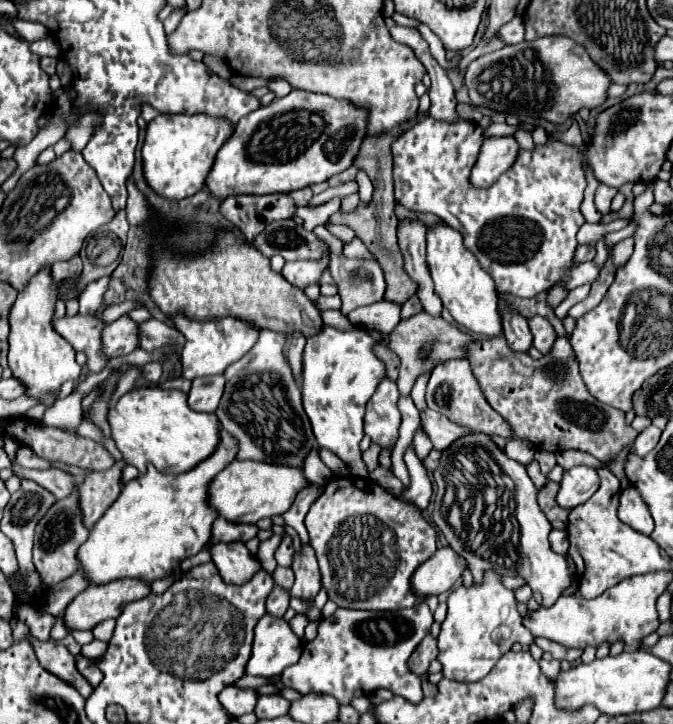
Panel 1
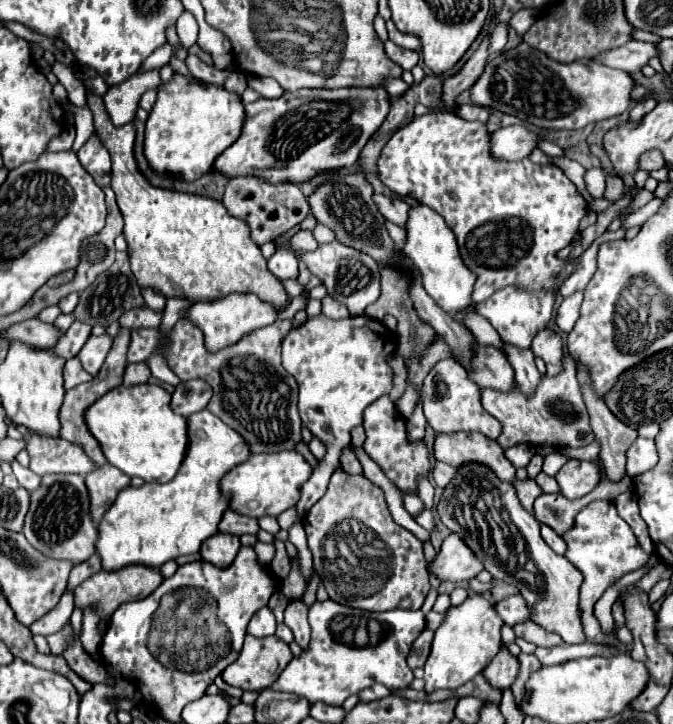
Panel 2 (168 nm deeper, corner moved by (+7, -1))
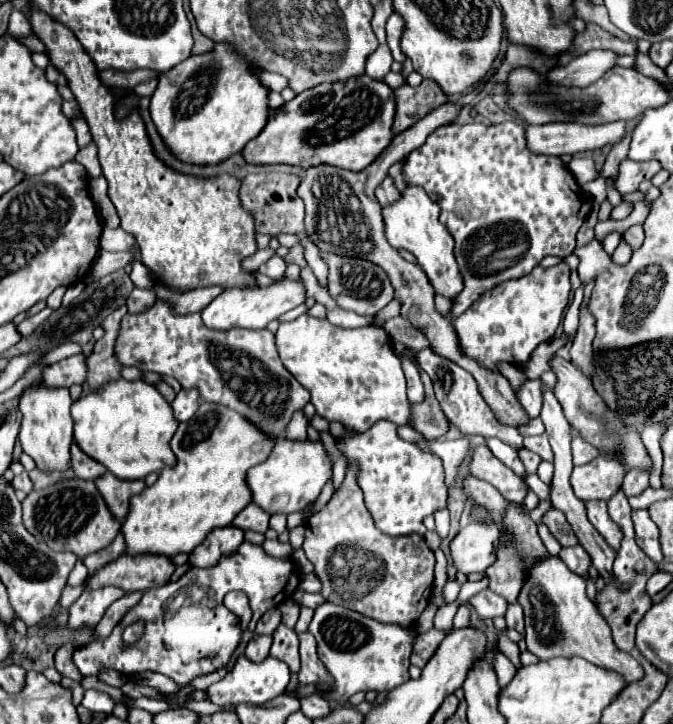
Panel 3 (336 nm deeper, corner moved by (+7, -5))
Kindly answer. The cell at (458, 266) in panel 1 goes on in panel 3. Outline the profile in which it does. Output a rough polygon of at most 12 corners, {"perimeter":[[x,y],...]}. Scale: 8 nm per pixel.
{"perimeter":[[417,186],[383,208],[387,242],[409,250],[435,294],[463,290],[453,236]]}

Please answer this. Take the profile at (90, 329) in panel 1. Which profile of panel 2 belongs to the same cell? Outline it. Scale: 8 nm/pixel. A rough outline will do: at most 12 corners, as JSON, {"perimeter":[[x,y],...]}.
{"perimeter":[[31,318],[1,332],[3,342],[23,340],[53,348],[61,332]]}

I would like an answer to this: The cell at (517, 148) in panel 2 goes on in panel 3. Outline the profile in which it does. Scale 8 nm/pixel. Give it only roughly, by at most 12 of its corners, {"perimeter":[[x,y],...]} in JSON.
{"perimeter":[[625,122],[527,126],[533,154],[563,156],[615,144]]}

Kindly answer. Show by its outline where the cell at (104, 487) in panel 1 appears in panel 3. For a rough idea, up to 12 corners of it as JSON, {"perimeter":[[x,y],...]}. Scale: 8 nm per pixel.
{"perimeter":[[111,472],[95,480],[115,520],[129,498],[145,490],[143,480],[121,480]]}

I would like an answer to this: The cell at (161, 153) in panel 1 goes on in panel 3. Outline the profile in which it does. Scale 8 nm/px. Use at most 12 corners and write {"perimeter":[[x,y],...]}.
{"perimeter":[[229,44],[159,76],[149,110],[177,160],[219,164],[269,116]]}

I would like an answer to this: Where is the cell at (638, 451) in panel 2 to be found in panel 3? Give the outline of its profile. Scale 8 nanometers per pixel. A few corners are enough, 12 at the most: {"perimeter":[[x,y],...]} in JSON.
{"perimeter":[[629,468],[623,492],[635,496],[649,486],[649,472]]}

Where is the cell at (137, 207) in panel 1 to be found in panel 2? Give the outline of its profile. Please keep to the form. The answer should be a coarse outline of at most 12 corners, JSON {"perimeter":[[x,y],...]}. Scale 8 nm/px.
{"perimeter":[[87,96],[131,270],[163,296],[287,306],[249,226],[141,174],[133,122]]}

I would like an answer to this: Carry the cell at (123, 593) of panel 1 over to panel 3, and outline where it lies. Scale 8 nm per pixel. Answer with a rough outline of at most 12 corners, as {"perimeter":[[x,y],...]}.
{"perimeter":[[125,556],[89,576],[85,590],[143,592],[169,582],[163,556]]}

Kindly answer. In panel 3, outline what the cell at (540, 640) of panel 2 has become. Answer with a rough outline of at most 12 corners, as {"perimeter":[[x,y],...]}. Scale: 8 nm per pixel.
{"perimeter":[[509,604],[507,628],[515,628],[525,638],[523,608]]}

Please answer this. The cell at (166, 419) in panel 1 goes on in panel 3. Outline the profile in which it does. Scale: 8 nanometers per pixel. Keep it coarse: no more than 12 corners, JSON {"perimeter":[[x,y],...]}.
{"perimeter":[[143,380],[73,402],[75,442],[117,478],[177,464],[179,422]]}

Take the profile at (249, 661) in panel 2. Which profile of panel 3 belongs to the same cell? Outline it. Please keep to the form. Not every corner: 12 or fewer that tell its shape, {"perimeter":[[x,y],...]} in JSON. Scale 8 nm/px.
{"perimeter":[[239,656],[209,688],[215,704],[265,704],[285,692],[283,660]]}

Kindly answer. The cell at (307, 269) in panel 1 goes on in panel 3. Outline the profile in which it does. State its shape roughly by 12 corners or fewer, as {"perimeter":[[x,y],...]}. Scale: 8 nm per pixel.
{"perimeter":[[281,256],[259,266],[261,274],[275,280],[285,276],[287,262]]}

